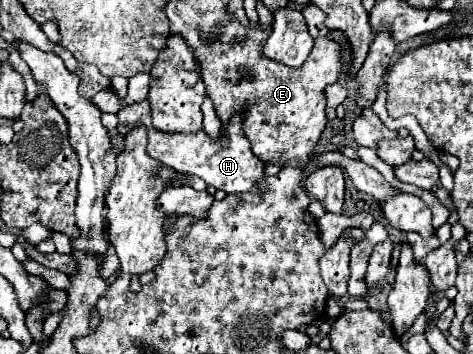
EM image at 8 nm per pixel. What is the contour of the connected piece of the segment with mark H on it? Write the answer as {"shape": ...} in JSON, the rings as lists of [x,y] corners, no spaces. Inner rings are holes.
{"shape":[[[144,100],[143,103],[125,107],[117,113],[119,117],[119,125],[117,125],[117,133],[121,137],[125,137],[135,125],[137,121],[145,125],[147,129],[147,155],[157,159],[159,163],[173,167],[179,173],[187,173],[187,175],[197,175],[201,177],[207,185],[215,187],[215,189],[223,189],[225,193],[245,193],[251,191],[253,187],[257,187],[257,181],[263,179],[263,163],[251,153],[249,141],[245,139],[245,133],[241,131],[241,123],[245,119],[245,115],[241,115],[239,111],[229,119],[229,125],[225,127],[225,135],[223,131],[219,133],[217,139],[211,139],[205,129],[199,129],[195,133],[163,133],[157,131],[152,125],[152,117],[148,110],[149,102]]]}

